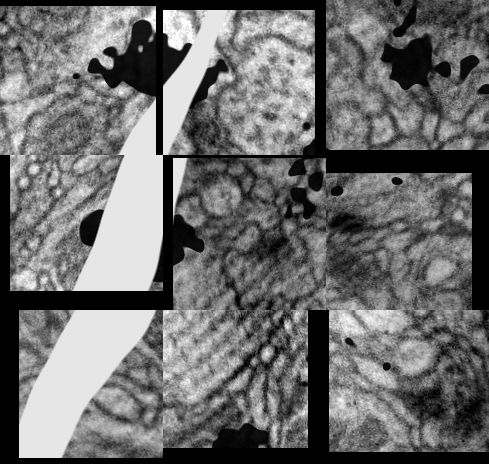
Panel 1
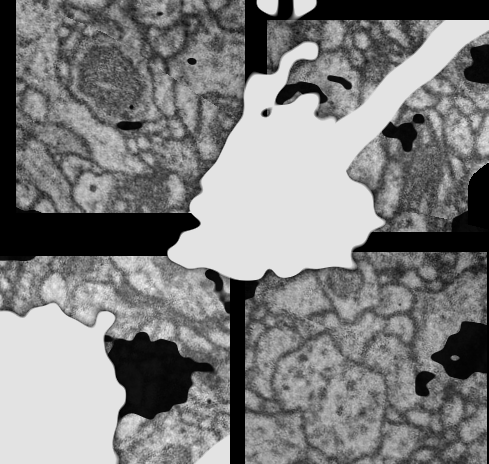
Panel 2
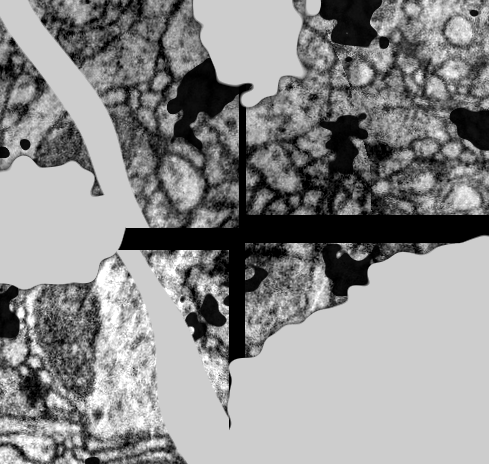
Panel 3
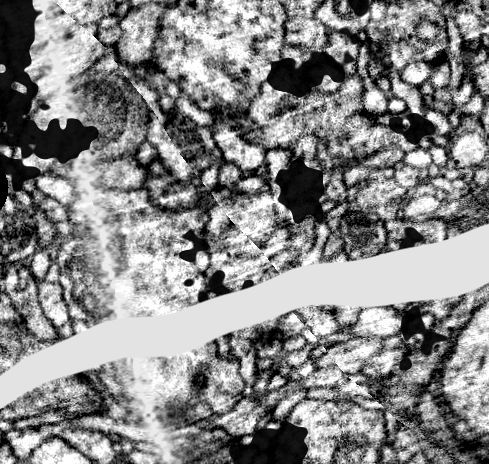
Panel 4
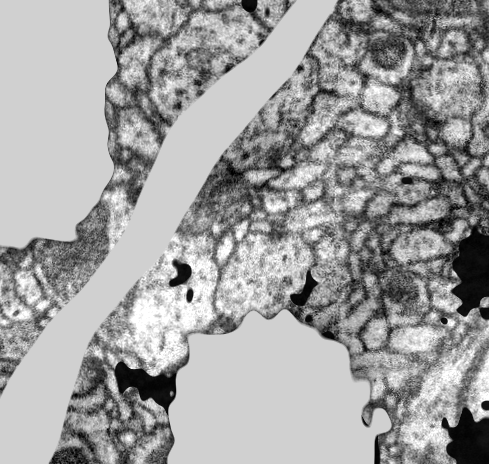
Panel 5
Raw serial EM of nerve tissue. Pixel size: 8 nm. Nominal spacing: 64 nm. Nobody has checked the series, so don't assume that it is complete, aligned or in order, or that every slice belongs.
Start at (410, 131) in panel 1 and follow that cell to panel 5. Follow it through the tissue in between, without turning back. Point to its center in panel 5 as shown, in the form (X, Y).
(379, 99)

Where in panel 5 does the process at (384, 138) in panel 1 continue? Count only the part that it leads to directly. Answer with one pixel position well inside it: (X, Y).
(359, 122)

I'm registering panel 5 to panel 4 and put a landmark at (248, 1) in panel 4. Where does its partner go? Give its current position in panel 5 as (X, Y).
(252, 38)

